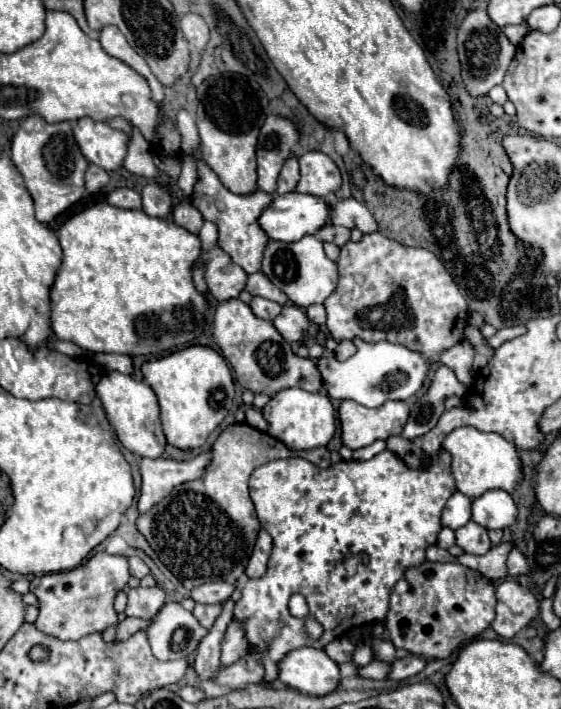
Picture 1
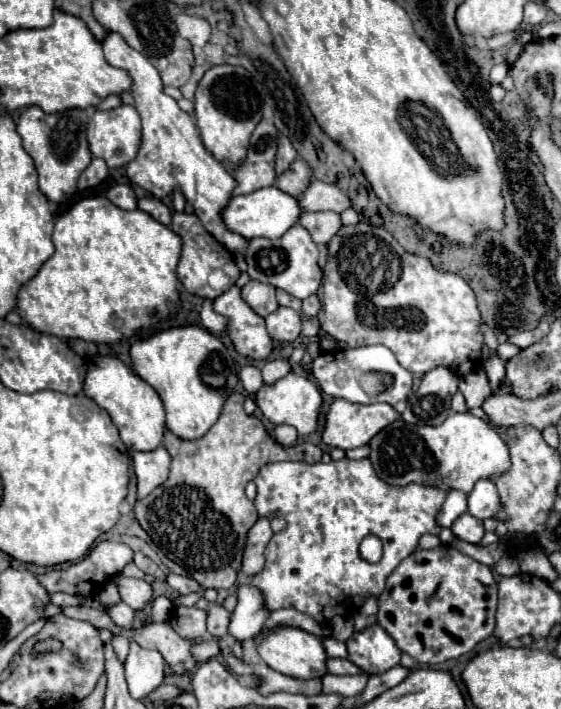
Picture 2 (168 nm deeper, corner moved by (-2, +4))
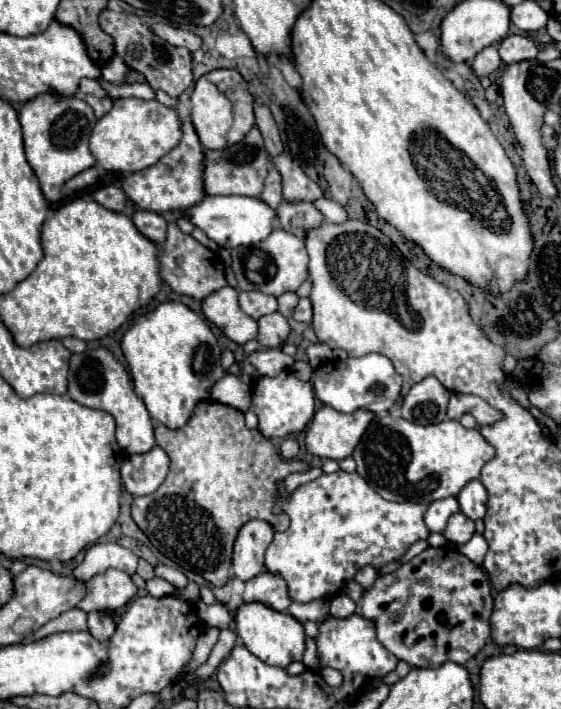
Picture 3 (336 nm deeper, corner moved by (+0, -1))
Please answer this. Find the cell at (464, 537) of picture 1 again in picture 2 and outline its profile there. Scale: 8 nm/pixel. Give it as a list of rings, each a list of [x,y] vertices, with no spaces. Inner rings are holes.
[[[463,513],[461,517],[457,517],[457,521],[453,521],[453,525],[451,525],[451,531],[455,533],[455,537],[459,537],[467,543],[479,543],[481,537],[485,535],[483,521],[469,513]]]

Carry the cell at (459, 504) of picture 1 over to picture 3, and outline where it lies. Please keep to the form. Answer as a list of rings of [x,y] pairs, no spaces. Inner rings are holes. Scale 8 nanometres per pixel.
[[[443,498],[443,500],[435,500],[429,504],[427,514],[425,514],[425,524],[431,532],[443,532],[447,526],[449,516],[453,516],[455,512],[459,512],[459,502],[457,498]]]

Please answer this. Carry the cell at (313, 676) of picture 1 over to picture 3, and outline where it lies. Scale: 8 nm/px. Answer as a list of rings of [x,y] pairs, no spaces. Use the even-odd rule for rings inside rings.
[[[259,602],[241,604],[235,612],[235,630],[241,636],[243,644],[265,664],[287,668],[293,662],[301,662],[305,654],[305,630],[303,626],[289,614],[275,612]]]

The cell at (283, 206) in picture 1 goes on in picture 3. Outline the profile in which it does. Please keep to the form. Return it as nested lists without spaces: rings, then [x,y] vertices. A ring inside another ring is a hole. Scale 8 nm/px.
[[[205,196],[199,206],[185,210],[185,216],[223,248],[251,246],[261,242],[273,232],[277,222],[277,212],[267,202],[247,196]]]

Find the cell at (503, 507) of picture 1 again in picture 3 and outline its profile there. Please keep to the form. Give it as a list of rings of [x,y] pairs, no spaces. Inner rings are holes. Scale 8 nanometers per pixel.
[[[471,480],[457,496],[461,512],[471,518],[471,520],[479,520],[485,516],[487,512],[487,490],[479,480]]]

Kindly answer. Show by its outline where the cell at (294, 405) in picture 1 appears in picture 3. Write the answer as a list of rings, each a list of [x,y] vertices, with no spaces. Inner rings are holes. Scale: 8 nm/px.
[[[281,372],[275,378],[261,376],[253,386],[251,410],[259,418],[259,432],[265,438],[285,438],[289,434],[297,434],[307,428],[315,414],[315,394],[309,382],[299,380],[293,372]]]

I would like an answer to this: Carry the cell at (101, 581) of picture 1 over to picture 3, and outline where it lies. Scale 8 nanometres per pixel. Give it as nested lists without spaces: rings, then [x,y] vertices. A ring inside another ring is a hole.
[[[95,544],[87,550],[85,560],[73,570],[71,576],[87,582],[97,574],[107,572],[109,568],[117,568],[127,574],[135,574],[137,556],[119,544]]]

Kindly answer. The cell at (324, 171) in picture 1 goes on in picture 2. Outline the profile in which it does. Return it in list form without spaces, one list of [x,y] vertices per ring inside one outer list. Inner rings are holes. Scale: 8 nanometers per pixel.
[[[299,159],[299,161],[293,161],[293,165],[289,165],[289,169],[285,173],[277,175],[275,187],[279,187],[281,191],[297,197],[307,189],[309,179],[311,179],[311,169],[307,167],[305,161]]]

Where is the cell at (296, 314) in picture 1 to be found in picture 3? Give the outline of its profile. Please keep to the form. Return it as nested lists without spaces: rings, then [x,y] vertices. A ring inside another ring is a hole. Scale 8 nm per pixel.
[[[279,312],[267,314],[263,318],[257,320],[259,322],[259,334],[257,334],[257,342],[263,348],[281,348],[291,332],[291,326],[287,322],[287,318]]]

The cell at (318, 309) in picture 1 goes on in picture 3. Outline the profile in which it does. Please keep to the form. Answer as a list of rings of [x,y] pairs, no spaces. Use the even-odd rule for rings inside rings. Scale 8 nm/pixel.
[[[301,298],[301,300],[299,300],[299,304],[295,306],[293,318],[295,318],[297,322],[311,322],[311,318],[313,318],[313,308],[311,308],[311,300],[309,300],[309,298]]]

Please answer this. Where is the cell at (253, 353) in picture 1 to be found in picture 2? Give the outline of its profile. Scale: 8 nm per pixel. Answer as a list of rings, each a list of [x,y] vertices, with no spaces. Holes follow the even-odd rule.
[[[231,287],[229,291],[221,293],[213,299],[213,309],[229,319],[229,337],[237,349],[251,359],[265,359],[273,351],[271,337],[265,329],[265,319],[259,317],[243,299],[241,289]]]

